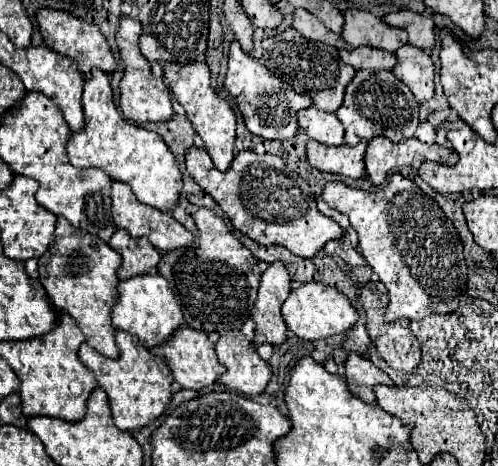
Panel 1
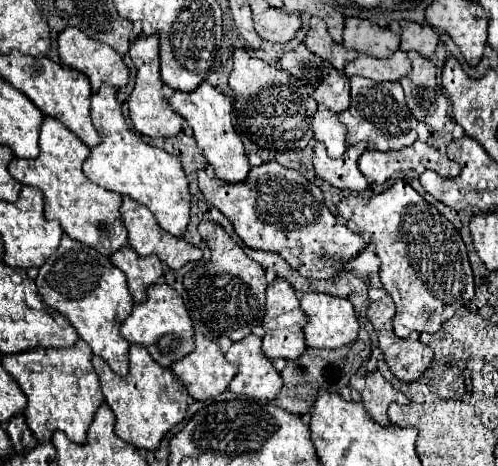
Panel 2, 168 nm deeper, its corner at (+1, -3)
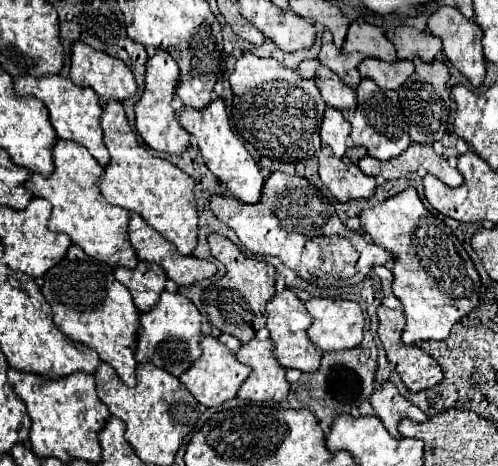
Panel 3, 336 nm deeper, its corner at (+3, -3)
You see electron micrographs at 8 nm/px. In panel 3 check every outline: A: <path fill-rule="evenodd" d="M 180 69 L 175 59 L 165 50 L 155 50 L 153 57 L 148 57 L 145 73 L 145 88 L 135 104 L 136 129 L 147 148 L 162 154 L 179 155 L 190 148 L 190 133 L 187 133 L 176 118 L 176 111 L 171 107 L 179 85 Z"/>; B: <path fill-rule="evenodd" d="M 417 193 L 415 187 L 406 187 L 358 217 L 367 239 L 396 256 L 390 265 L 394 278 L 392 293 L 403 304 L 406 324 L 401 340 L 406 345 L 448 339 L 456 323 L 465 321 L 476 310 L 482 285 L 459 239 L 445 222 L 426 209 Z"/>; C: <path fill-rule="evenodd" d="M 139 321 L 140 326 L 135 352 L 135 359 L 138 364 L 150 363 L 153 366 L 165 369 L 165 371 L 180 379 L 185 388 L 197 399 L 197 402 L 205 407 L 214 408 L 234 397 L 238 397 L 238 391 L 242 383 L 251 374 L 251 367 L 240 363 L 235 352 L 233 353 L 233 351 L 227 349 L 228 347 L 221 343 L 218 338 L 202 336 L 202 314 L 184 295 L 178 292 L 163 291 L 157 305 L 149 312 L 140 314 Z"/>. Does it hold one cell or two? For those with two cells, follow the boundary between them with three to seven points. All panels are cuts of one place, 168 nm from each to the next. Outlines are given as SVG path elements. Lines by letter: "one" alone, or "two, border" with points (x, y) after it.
A: one
B: one
C: two, border (202, 336), (199, 342), (200, 356), (178, 378)

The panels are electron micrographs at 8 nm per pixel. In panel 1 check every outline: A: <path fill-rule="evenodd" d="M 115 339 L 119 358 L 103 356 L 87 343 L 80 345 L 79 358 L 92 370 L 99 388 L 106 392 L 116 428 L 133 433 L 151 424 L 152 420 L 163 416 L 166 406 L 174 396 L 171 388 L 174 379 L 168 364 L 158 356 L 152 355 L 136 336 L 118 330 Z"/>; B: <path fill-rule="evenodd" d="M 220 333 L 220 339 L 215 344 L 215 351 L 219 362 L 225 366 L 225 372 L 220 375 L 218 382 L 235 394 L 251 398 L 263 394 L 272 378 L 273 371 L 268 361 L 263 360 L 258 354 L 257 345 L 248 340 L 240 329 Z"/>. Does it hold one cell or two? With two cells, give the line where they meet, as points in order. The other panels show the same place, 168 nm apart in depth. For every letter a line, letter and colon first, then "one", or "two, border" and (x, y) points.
A: one
B: one

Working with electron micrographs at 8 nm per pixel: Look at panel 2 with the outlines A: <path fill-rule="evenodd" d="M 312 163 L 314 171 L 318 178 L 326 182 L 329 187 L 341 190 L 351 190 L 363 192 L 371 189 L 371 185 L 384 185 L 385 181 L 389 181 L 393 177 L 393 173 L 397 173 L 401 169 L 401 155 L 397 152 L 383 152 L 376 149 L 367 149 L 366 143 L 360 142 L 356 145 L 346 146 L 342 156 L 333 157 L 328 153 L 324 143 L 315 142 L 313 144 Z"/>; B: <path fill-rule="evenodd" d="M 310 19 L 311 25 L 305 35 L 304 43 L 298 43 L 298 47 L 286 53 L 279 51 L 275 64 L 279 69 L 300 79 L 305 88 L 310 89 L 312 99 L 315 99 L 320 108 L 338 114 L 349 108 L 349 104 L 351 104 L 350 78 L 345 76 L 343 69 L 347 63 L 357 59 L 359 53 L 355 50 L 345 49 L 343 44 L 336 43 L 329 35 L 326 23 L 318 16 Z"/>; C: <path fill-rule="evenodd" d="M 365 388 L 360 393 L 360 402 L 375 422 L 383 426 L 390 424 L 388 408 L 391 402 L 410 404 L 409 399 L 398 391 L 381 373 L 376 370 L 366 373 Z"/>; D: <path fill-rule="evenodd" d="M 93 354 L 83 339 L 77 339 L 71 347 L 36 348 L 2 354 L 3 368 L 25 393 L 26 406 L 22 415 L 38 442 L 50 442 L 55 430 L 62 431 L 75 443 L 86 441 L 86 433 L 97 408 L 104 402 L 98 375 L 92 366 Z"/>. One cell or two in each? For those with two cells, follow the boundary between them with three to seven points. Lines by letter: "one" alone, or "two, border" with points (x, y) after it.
A: two, border (367, 149), (359, 156), (357, 166), (360, 172), (369, 180)
B: two, border (304, 42), (313, 53), (320, 58), (325, 58), (342, 72)
C: one
D: one

